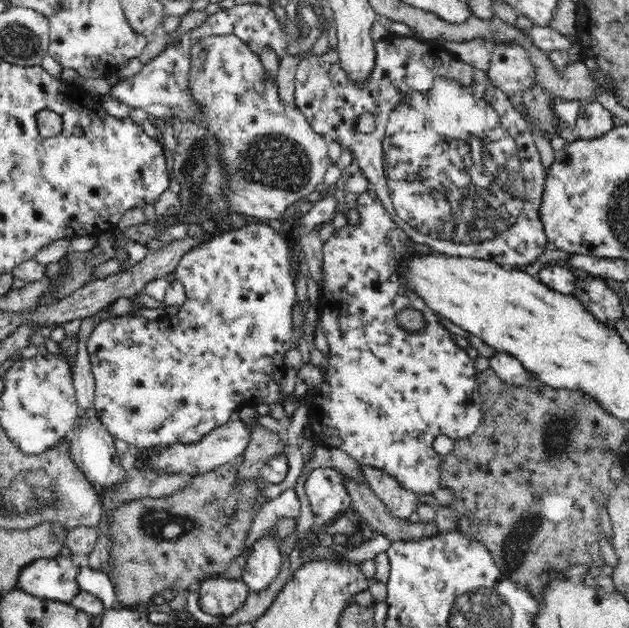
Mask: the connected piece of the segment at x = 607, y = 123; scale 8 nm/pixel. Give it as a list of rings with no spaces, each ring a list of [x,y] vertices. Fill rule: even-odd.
[[[598,101],[583,103],[571,134],[578,139],[593,139],[613,128],[613,114]]]

